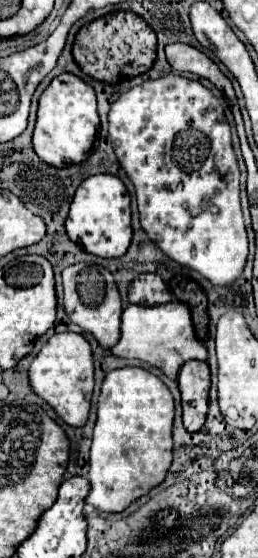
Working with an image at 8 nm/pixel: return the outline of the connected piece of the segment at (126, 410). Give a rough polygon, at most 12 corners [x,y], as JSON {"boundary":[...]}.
{"boundary":[[105,376],[87,504],[123,512],[171,466],[173,396]]}

